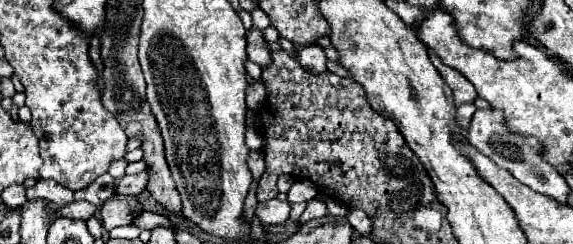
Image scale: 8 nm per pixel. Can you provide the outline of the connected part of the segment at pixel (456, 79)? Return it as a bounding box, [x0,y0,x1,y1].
[430,50,476,106]

